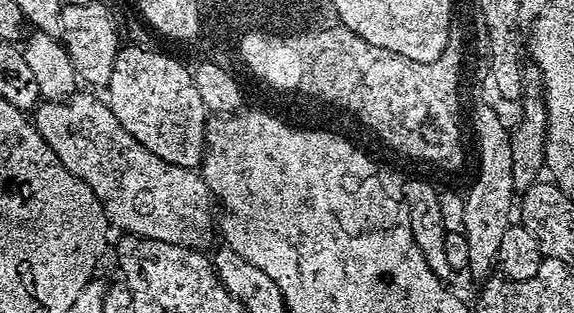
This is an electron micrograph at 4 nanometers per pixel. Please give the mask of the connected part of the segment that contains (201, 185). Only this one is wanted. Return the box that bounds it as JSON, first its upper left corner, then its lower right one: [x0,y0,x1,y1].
[33,91,217,250]

